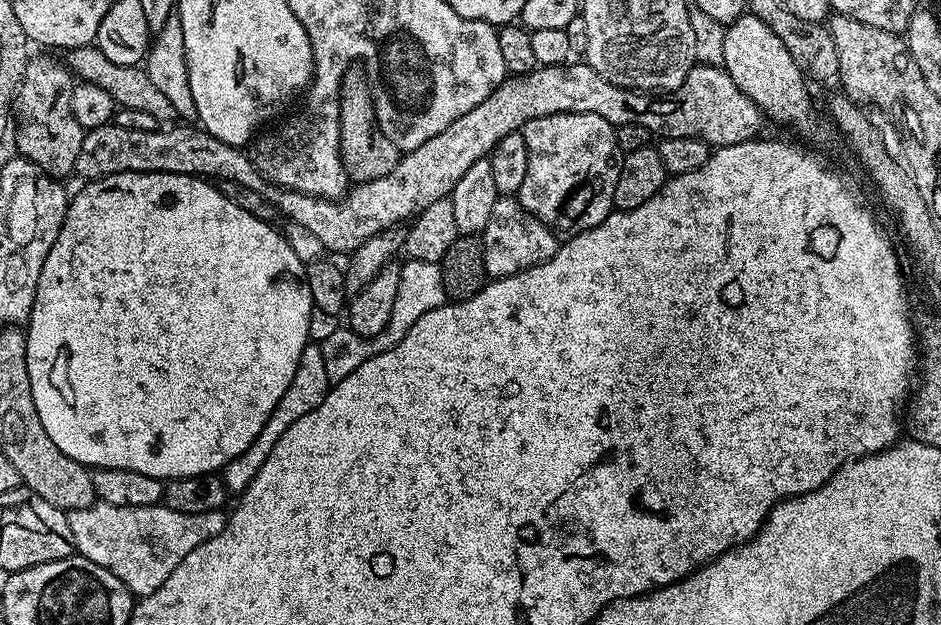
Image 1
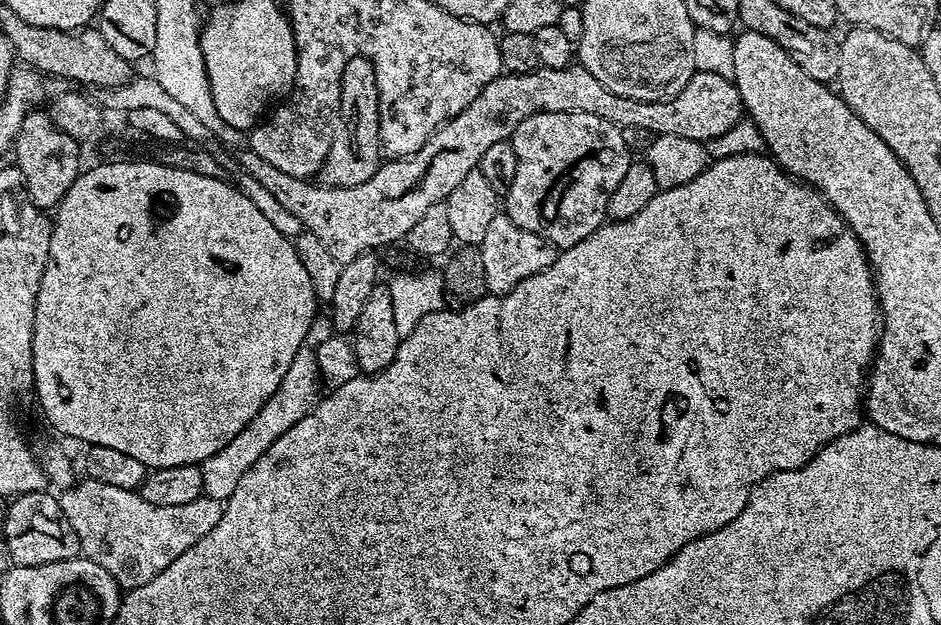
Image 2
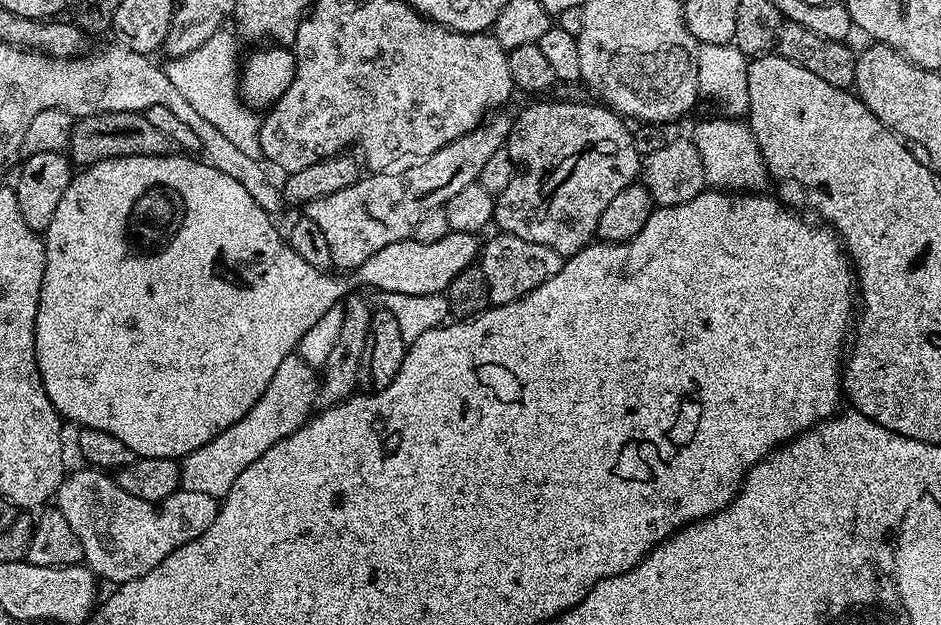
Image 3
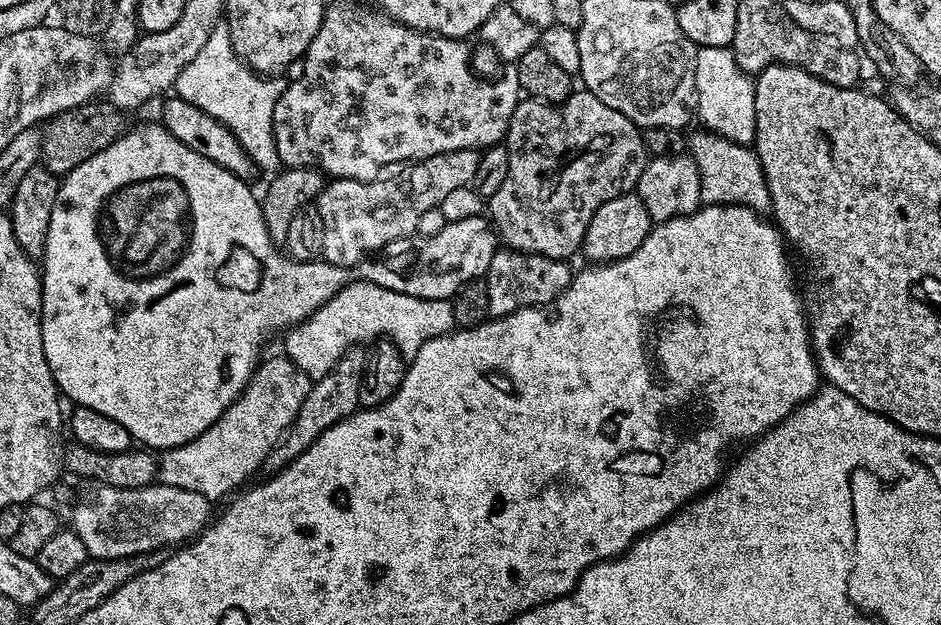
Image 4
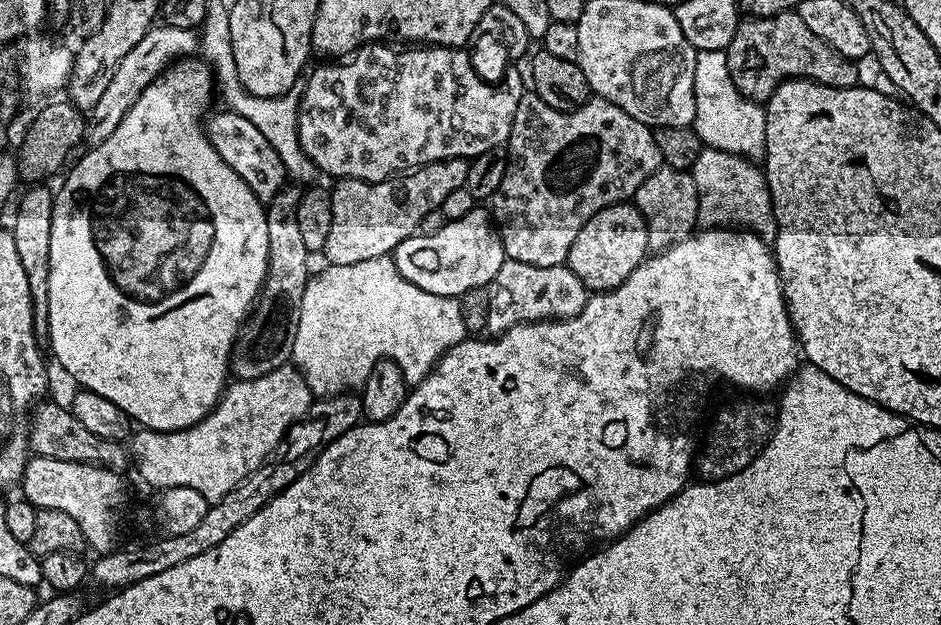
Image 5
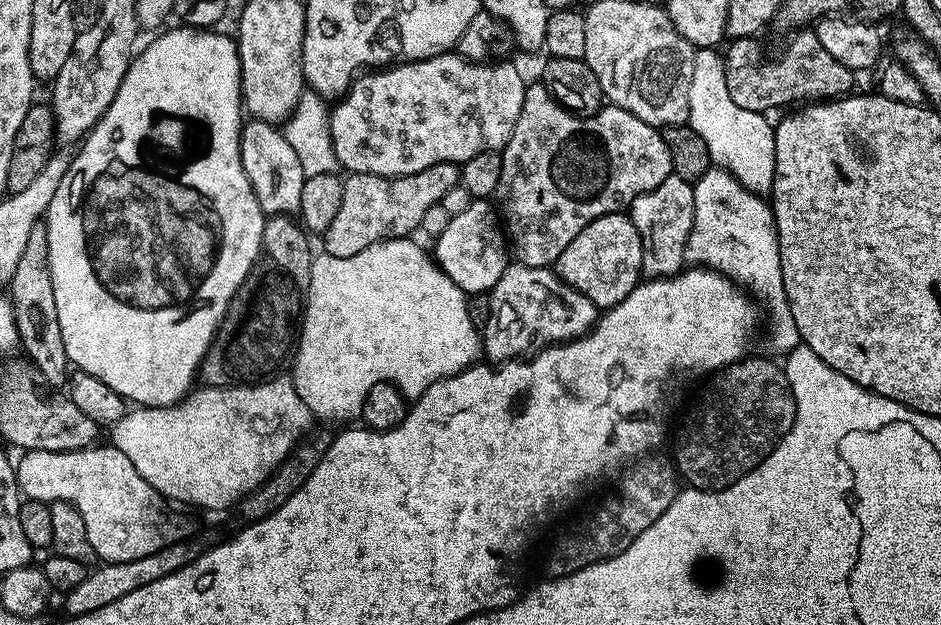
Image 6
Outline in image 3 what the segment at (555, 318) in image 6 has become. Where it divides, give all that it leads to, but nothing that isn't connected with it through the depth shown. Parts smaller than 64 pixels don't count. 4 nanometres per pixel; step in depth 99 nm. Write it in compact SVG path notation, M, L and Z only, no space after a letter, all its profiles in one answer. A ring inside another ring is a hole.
M495 234L488 241L483 241L482 251L478 256L478 267L486 274L486 286L488 287L488 299L493 305L507 306L515 300L522 300L526 294L540 289L542 282L554 278L558 270L564 268L565 257L558 255L550 246L538 246L538 242L526 242L526 238L509 236L507 234Z

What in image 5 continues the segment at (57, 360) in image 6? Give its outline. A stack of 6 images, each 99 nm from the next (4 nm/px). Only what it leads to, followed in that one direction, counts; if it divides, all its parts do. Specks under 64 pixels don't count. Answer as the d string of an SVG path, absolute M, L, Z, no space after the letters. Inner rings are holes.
M48 186L25 187L24 197L16 208L16 221L10 224L14 246L18 250L18 259L22 261L22 270L26 270L26 282L30 286L30 298L34 310L34 330L37 341L48 338L48 295L50 294L50 226L52 211L56 205L53 189Z

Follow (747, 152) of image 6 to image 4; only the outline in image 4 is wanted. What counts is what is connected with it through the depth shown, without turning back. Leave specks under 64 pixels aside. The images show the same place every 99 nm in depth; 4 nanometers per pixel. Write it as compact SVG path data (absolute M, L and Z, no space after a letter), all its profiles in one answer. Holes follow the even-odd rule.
M731 47L701 48L696 53L696 107L695 115L705 129L716 132L722 138L739 144L755 145L756 115L754 94L756 86L753 77L738 66Z

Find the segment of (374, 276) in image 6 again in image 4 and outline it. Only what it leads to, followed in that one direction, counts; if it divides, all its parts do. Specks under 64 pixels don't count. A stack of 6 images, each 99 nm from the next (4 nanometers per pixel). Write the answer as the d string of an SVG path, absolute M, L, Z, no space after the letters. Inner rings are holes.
M358 280L355 284L347 284L334 298L330 298L330 302L323 304L313 316L295 325L283 337L285 340L282 352L294 362L294 366L298 366L298 370L302 370L309 380L315 382L321 380L327 372L331 372L332 367L350 348L367 345L367 340L372 342L377 338L387 338L398 346L401 356L411 358L426 342L439 336L446 336L453 331L455 322L452 305L448 300L423 300L412 294L386 290L382 286L374 286L366 283L365 280Z

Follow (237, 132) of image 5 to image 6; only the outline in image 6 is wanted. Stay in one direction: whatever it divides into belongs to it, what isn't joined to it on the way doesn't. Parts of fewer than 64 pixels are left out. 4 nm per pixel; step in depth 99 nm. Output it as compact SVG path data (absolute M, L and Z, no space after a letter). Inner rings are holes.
M249 119L240 129L240 157L242 170L246 170L246 178L252 183L258 206L265 217L299 213L302 206L302 186L306 177L302 163L277 125L268 124L265 120Z

